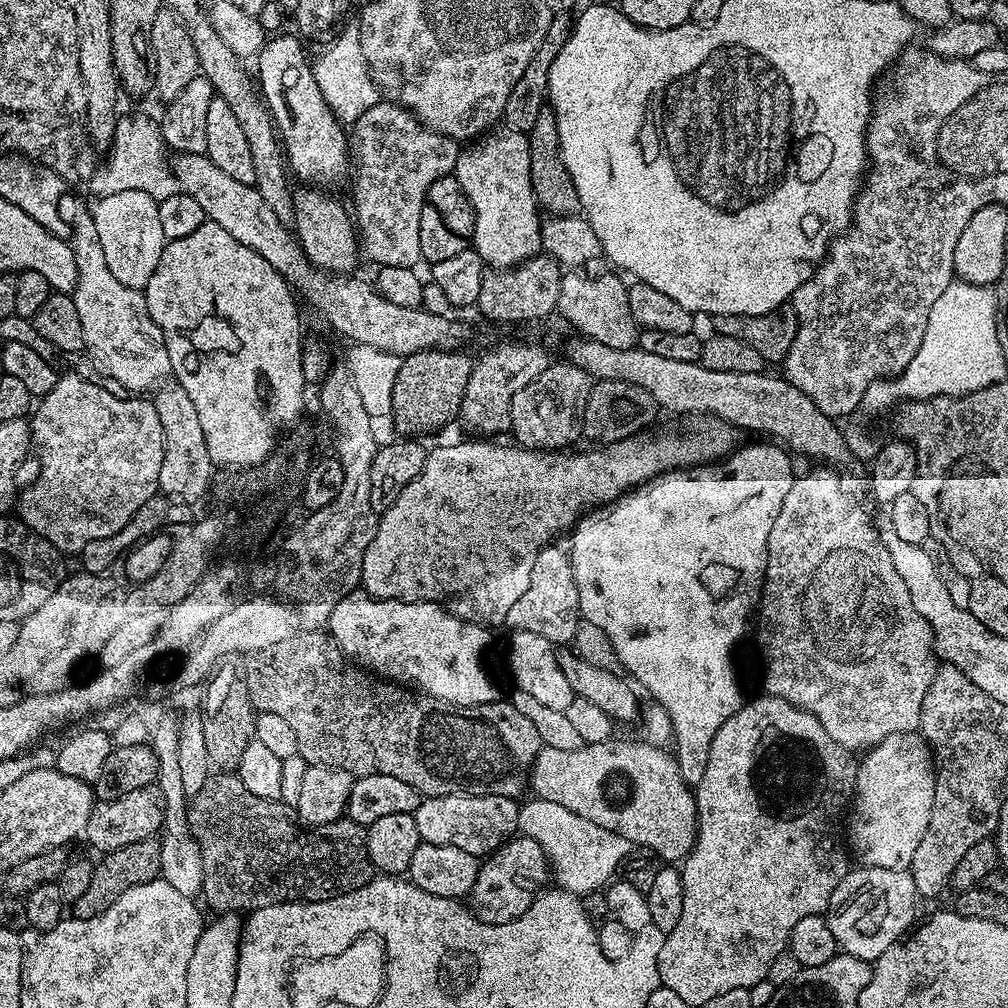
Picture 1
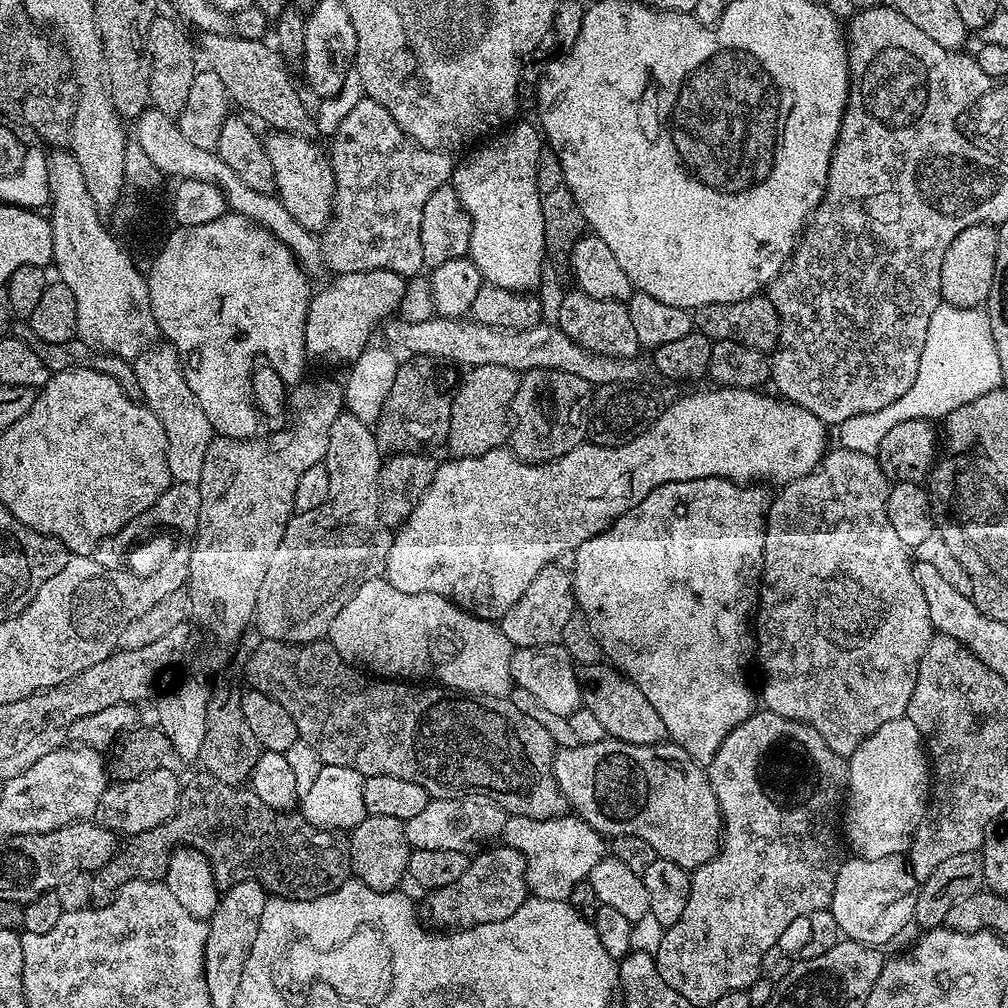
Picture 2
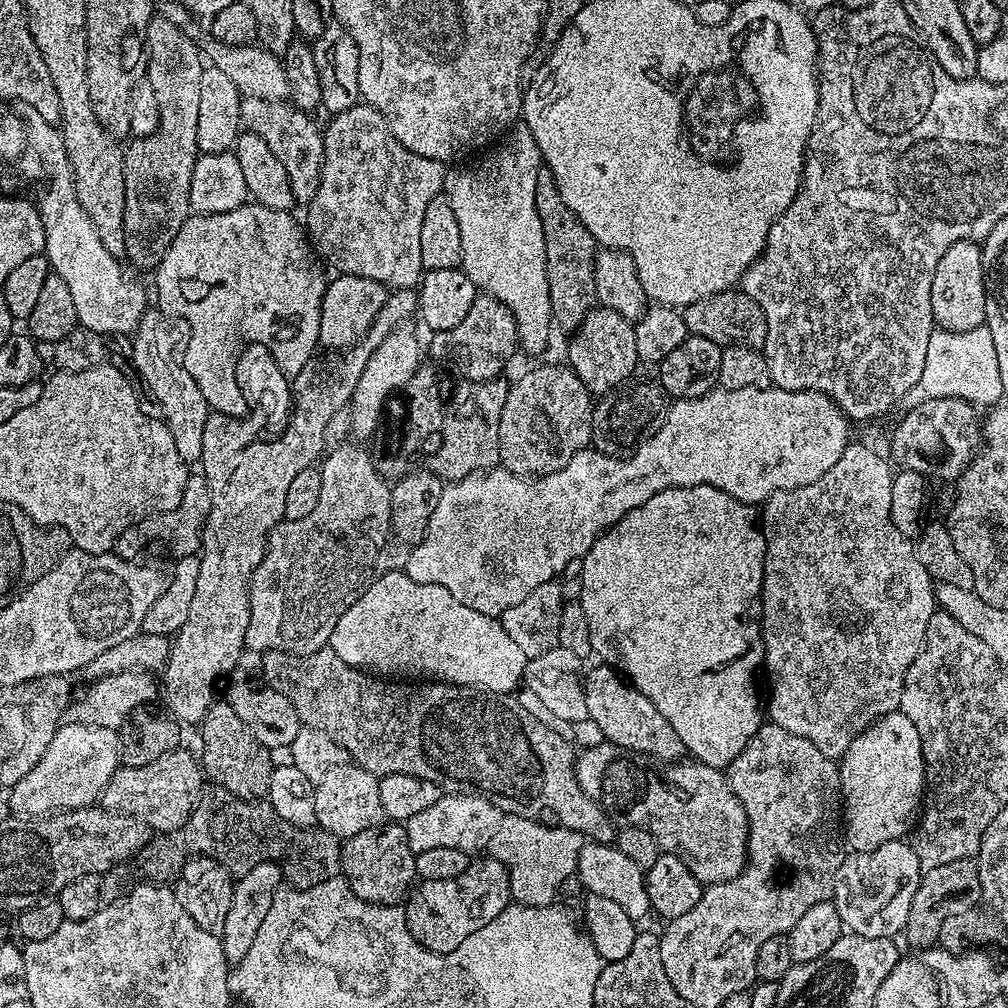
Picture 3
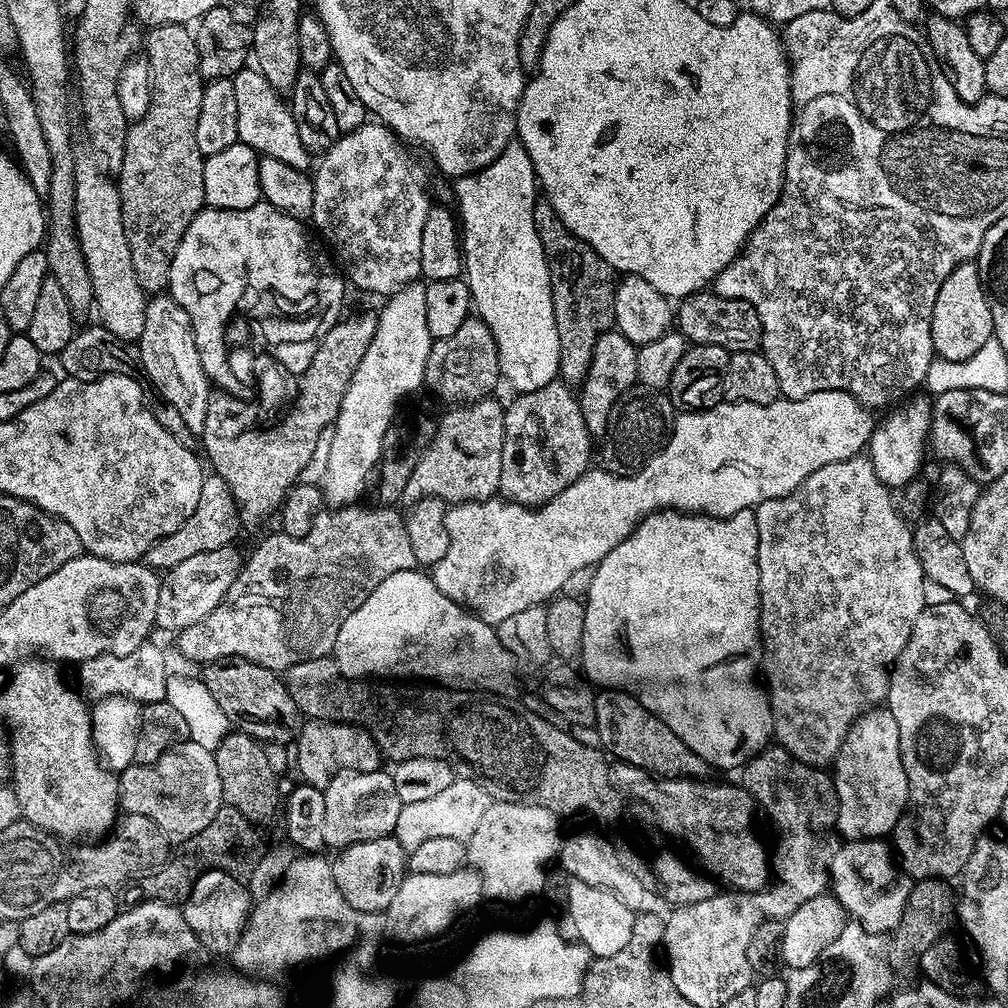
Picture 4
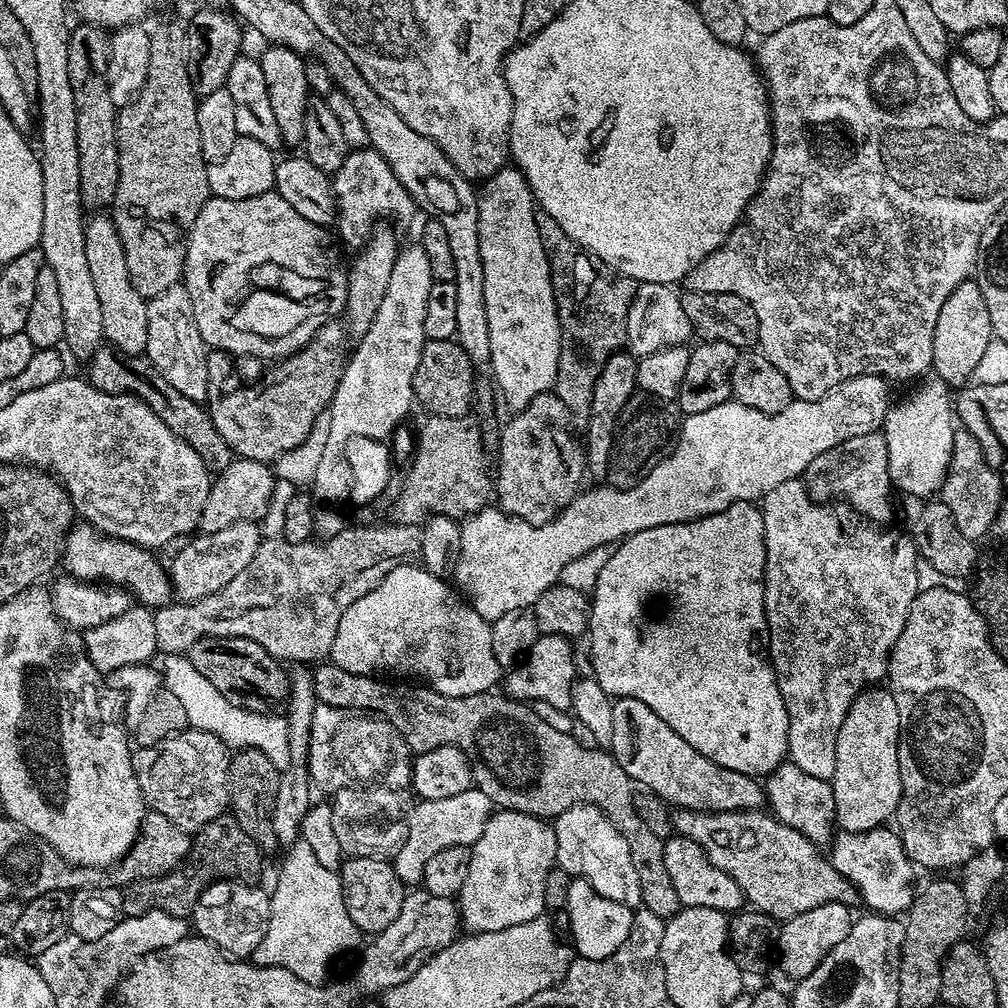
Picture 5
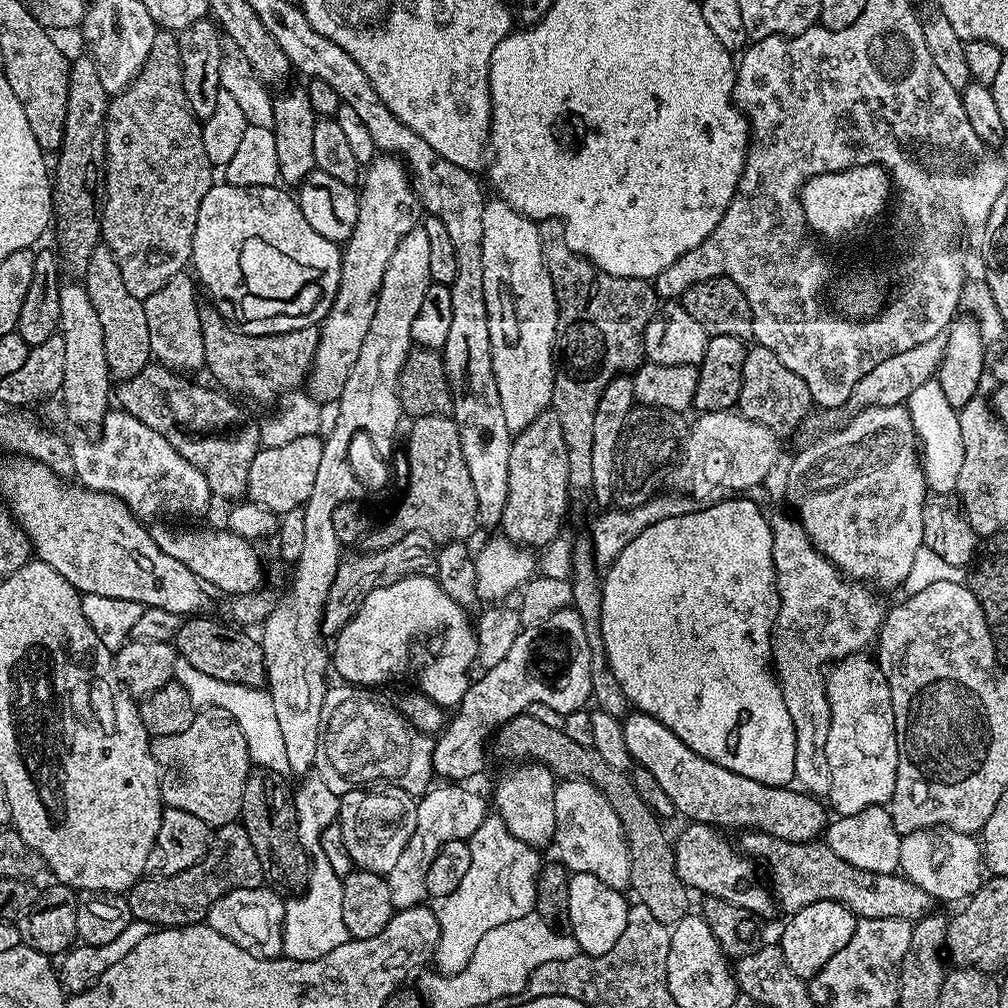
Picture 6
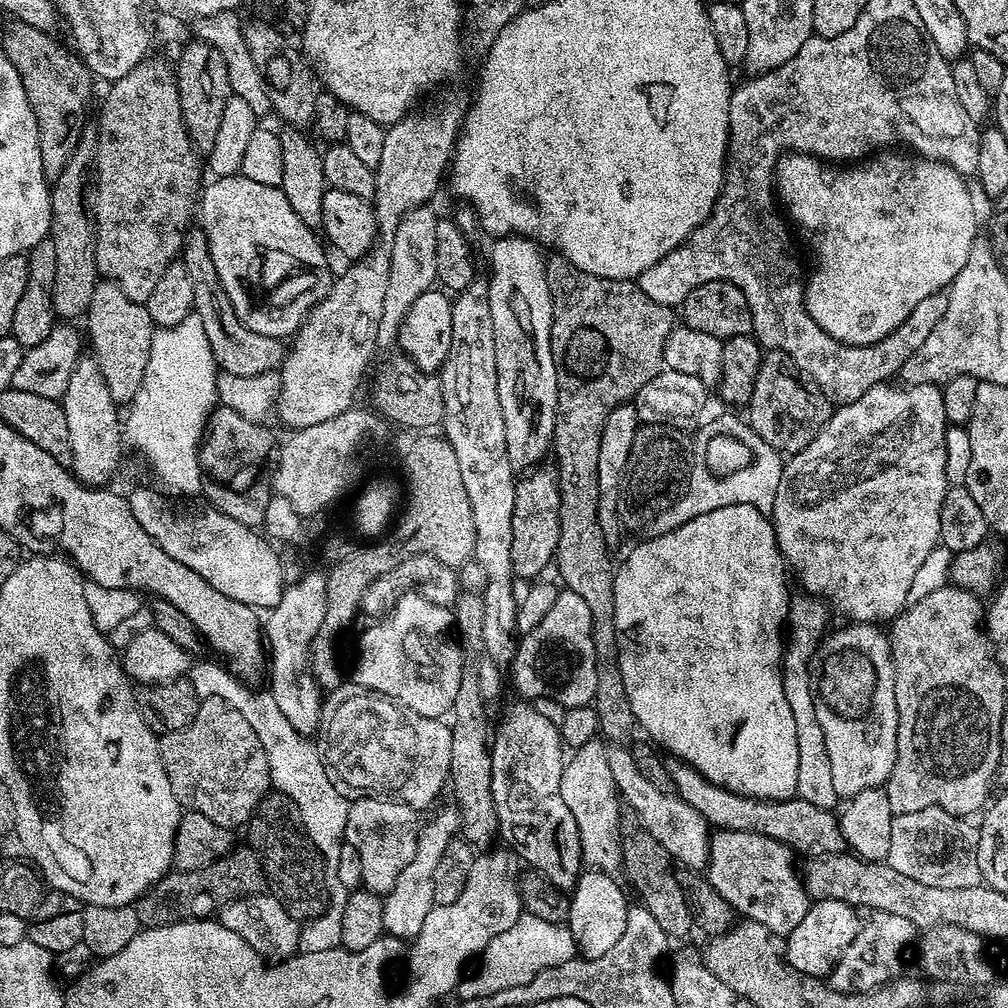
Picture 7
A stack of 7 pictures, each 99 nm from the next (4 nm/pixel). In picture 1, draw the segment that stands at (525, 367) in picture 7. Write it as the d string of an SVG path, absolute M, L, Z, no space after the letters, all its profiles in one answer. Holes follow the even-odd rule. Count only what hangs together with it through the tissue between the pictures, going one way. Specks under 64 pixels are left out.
M507 126L489 128L487 132L475 137L467 146L461 147L454 175L456 181L462 186L462 190L466 190L466 198L470 198L472 203L472 209L476 215L472 244L476 253L484 260L485 265L496 270L514 268L523 260L528 260L541 251L542 212L537 205L536 195L532 189L530 142L526 132L519 132Z

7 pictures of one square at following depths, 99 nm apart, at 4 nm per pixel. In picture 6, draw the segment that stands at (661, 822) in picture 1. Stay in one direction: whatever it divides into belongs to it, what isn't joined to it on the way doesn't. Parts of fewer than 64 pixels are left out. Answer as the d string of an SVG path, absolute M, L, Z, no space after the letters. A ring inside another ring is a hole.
M751 830L741 831L739 836L740 851L768 867L768 876L772 879L770 891L777 905L783 911L785 908L785 913L797 912L814 902L838 902L862 920L898 918L915 922L933 911L933 898L922 886L914 886L914 882L896 872L874 874L870 870L858 870L858 866L850 866L850 862L838 858L826 842L786 842Z

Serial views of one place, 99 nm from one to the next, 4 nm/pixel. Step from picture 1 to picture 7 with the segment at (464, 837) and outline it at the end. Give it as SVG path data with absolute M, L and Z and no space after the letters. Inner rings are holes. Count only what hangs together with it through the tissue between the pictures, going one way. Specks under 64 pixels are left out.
M452 806L439 808L437 807L431 813L433 816L428 821L425 819L421 823L414 858L410 858L410 863L402 870L402 874L398 874L398 879L394 882L394 890L390 890L382 897L384 901L382 926L385 933L389 936L396 936L405 942L415 938L418 930L422 930L422 926L426 923L426 914L430 914L430 910L435 906L434 869L438 867L438 862L442 859L448 843L457 839L458 833L461 831L460 815L457 809Z

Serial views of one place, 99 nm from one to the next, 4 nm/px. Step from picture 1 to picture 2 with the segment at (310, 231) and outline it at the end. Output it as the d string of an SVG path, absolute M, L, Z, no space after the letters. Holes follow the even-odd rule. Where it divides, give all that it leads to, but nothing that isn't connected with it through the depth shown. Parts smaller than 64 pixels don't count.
M273 131L271 135L264 140L264 149L270 158L270 166L274 166L275 195L288 213L306 226L306 230L314 234L323 232L332 217L334 202L334 174L329 153L325 149L323 152L317 141L296 137L290 132Z

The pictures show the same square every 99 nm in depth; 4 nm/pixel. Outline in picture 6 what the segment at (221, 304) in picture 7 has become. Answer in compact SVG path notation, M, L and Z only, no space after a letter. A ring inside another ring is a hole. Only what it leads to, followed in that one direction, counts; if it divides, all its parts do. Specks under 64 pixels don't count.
M204 306L200 309L200 325L202 326L202 346L204 347L204 368L217 380L215 383L225 393L236 398L249 396L252 400L279 401L285 392L299 389L307 381L308 374L312 371L312 363L316 361L320 329L315 324L302 326L302 330L283 332L277 336L251 336L240 331L239 327L229 324L216 307Z

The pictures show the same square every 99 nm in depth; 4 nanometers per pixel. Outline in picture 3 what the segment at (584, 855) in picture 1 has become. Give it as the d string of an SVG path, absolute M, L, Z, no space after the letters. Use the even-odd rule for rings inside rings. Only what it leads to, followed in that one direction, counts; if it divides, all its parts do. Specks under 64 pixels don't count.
M505 815L494 838L490 838L487 851L491 859L507 866L508 889L515 903L524 904L528 908L547 908L559 897L560 884L566 882L566 878L576 875L578 858L585 843L585 837L569 828Z

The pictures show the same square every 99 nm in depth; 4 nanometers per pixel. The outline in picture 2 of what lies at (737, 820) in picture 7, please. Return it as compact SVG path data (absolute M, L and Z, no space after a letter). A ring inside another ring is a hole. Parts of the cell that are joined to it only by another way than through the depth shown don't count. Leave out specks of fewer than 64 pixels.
M607 662L586 664L579 669L580 698L583 707L588 708L602 722L602 730L613 740L630 742L638 746L665 743L666 733L658 710L650 706L646 694L634 686L617 668Z

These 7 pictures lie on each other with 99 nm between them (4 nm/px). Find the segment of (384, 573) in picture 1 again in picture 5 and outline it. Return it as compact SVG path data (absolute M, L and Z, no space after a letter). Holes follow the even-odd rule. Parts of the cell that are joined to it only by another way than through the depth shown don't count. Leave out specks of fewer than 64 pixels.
M855 376L827 392L821 400L793 399L780 412L763 412L745 404L729 402L714 406L714 410L702 410L702 414L684 416L680 438L672 449L672 455L658 462L658 466L654 466L654 470L650 470L650 474L646 474L638 486L592 486L596 488L589 492L581 491L546 524L519 520L496 506L483 508L460 524L460 553L454 569L455 587L475 612L489 622L502 618L502 614L509 610L532 608L536 599L559 581L568 562L595 547L613 545L626 536L650 530L654 526L681 524L697 520L699 516L718 514L740 500L759 501L765 492L774 490L774 486L781 482L803 477L818 454L826 454L826 450L855 436L877 431L883 425L890 407L888 387L890 384L885 377Z

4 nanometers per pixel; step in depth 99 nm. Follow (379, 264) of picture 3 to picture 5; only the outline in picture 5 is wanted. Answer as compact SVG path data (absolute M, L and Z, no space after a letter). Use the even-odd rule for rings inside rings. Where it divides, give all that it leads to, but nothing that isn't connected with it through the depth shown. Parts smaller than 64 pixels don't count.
M357 148L349 151L341 168L331 177L332 193L336 199L336 214L340 224L340 236L352 247L364 247L375 220L383 216L393 216L396 220L408 220L417 211L416 202L411 194L398 182L394 170L373 148Z

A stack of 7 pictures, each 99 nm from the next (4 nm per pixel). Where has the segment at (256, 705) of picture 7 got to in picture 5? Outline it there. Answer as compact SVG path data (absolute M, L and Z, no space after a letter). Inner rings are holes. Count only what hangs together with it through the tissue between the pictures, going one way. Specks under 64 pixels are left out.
M165 653L160 665L163 689L178 699L186 711L189 725L195 731L214 733L228 747L258 748L277 766L283 763L284 755L280 753L278 733L281 717L276 714L248 711L230 702L198 670L194 670L185 653ZM297 838L283 855L280 877L269 895L267 929L252 960L258 965L290 970L304 982L321 985L328 964L336 956L361 947L362 933L346 914L339 875L326 870L326 866L318 866L318 858L314 858L304 840Z

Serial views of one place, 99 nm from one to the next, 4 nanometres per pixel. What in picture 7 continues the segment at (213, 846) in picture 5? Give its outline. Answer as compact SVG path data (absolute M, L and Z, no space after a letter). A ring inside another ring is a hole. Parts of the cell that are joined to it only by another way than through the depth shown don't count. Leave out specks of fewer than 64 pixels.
M251 846L233 847L221 860L189 872L169 871L153 888L141 894L134 905L138 922L144 928L177 924L183 920L203 920L229 904L231 900L258 896L265 891L264 867Z

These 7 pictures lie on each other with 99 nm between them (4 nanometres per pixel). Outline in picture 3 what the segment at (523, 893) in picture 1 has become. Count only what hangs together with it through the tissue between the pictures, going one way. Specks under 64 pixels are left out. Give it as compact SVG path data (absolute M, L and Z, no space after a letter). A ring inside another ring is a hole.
M484 858L473 859L469 863L468 869L462 874L458 874L458 878L426 880L417 883L411 889L406 900L406 905L408 904L408 909L406 909L408 929L410 934L414 934L416 941L426 950L449 952L458 946L462 946L462 942L466 942L466 938L470 938L470 934L474 934L474 930L482 930L482 926L494 922L494 918L498 918L498 914L502 914L502 910L508 908L512 900L512 892L508 889L507 866L491 858L480 859Z

